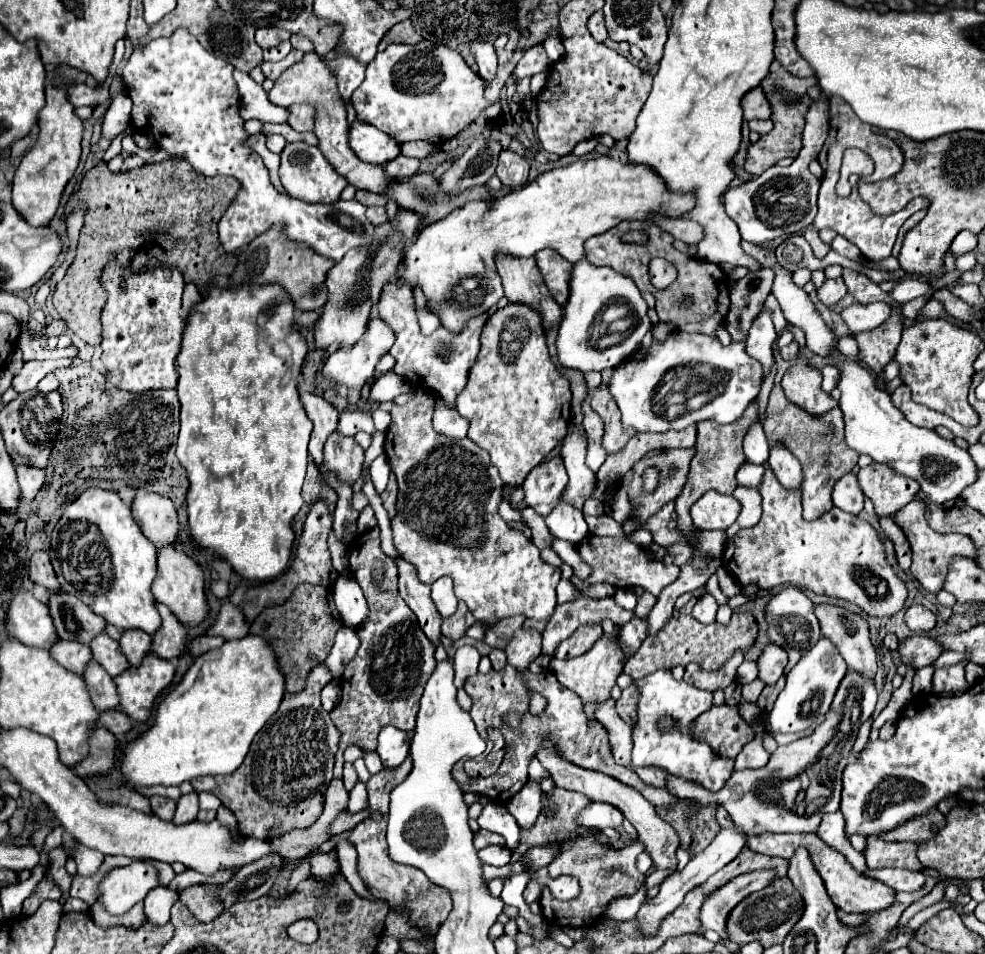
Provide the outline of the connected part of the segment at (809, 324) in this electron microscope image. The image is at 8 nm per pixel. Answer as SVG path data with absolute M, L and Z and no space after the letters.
M776 266L774 272L776 278L774 278L772 294L780 302L784 318L790 324L804 330L806 344L810 346L812 352L820 356L828 356L830 350L836 346L836 334L824 324L814 304L810 302L808 294L792 282L790 272L784 270L782 266Z

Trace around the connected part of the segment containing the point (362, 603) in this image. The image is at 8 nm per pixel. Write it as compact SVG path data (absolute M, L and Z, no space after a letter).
M340 576L332 584L332 592L334 592L336 608L346 626L356 628L368 618L368 612L370 612L368 602L364 598L360 584L352 576Z

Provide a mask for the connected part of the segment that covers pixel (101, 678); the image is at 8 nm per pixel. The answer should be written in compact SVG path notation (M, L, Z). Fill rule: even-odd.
M90 660L86 664L86 670L84 670L82 678L86 682L86 690L88 690L88 694L90 694L98 712L118 708L120 702L118 702L116 686L114 686L112 678L106 674L106 670L96 660Z

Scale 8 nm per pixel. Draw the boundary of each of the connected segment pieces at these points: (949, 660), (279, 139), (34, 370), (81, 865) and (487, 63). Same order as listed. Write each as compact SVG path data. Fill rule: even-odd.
M944 652L944 654L938 658L938 662L934 662L932 666L934 666L934 668L942 668L942 666L950 666L950 664L954 664L954 662L958 662L958 660L968 660L968 654Z
M270 134L270 136L266 136L266 146L268 146L268 150L270 150L270 152L280 154L280 152L284 150L284 146L286 146L286 140L284 140L284 136Z
M77 357L57 360L28 360L28 362L24 362L22 370L14 376L12 388L16 388L16 392L34 390L34 388L38 386L38 382L40 382L48 372L52 372L52 370L56 370L56 368L71 365L75 358Z
M76 842L72 848L70 848L70 854L68 854L76 866L78 866L78 874L82 876L90 876L98 870L98 866L102 864L102 858L104 854L98 852L98 850L92 850L92 848L86 848L84 844Z
M474 38L474 40L468 40L466 42L468 50L474 54L476 58L476 64L478 64L478 74L486 80L486 84L490 84L490 80L494 78L494 72L496 72L496 52L494 52L494 46L484 40L484 38Z

